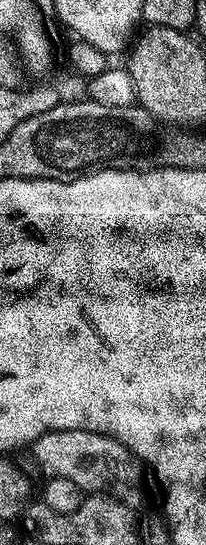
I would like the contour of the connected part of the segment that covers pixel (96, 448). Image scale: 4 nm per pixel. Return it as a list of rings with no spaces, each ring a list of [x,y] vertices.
[[[82,429],[47,431],[45,435],[37,437],[34,450],[36,450],[36,463],[45,471],[45,476],[48,479],[74,481],[74,485],[78,485],[80,490],[85,493],[110,492],[112,498],[119,499],[120,502],[133,509],[140,509],[140,506],[144,503],[144,491],[140,488],[142,464],[117,439],[111,439],[108,435],[99,435],[93,431],[83,431]]]

